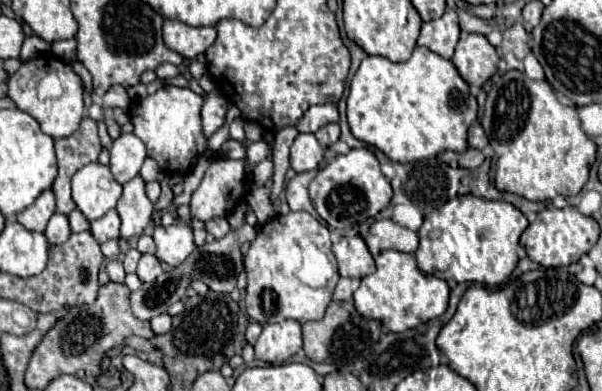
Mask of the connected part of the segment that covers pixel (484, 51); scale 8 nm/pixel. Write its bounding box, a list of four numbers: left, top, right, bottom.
[452,33,498,87]

